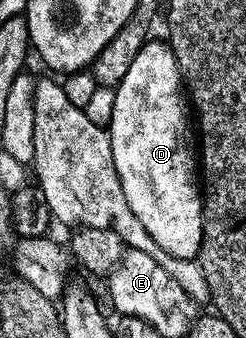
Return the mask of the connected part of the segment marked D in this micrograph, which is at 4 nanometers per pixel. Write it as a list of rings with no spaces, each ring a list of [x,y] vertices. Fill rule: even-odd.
[[[150,39],[141,47],[139,54],[135,54],[135,62],[131,62],[127,74],[123,74],[123,82],[119,82],[114,91],[107,131],[113,165],[119,174],[123,194],[127,194],[127,206],[131,206],[135,218],[143,222],[143,230],[147,230],[147,234],[163,246],[166,257],[192,261],[201,248],[203,238],[199,160],[195,155],[195,132],[191,127],[191,112],[183,91],[181,71],[175,54],[164,39]]]

